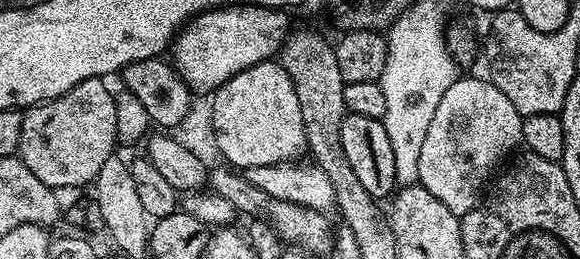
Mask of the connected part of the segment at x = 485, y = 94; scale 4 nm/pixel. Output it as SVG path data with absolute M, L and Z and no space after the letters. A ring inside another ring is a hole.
M458 77L451 89L443 93L431 117L427 137L423 137L417 182L427 189L427 193L439 197L439 201L443 201L451 213L459 217L467 214L481 202L494 172L518 150L522 118L515 105L511 105L507 96L499 93L497 86L488 78Z

